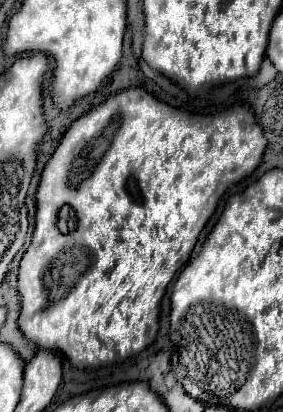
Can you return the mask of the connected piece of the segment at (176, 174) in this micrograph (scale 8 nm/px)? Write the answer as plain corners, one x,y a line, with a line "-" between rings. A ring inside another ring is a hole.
142,88
122,90
116,96
102,102
98,108
94,108
94,110
82,114
78,120
74,120
72,126
68,128
68,132
64,134
62,142
58,144
56,152
46,162
38,190
36,190
36,208
38,208
36,210
36,228
34,228
30,246
24,250
20,270
18,270
18,292
22,298
18,324
20,324
22,334
38,348
64,354
70,360
70,364
76,368
88,368
94,364
126,360
126,358
142,352
152,342
152,334
154,334
152,326
160,312
160,300
166,292
166,286
172,282
176,272
186,266
186,262
192,254
192,248
194,248
202,228
206,226
208,218
214,214
222,194
232,184
240,182
244,176
252,174
258,168
264,148
266,148
266,138
248,106
236,105
227,109
226,112
209,115
186,114
178,108
156,100
-
70,250
74,250
74,254
82,254
82,258
86,258
86,266
82,266
82,274
78,274
78,278
74,278
74,282
70,282
70,286
66,286
66,262
70,262

